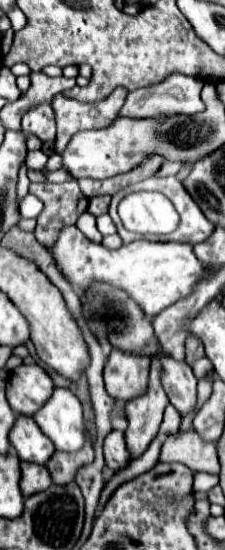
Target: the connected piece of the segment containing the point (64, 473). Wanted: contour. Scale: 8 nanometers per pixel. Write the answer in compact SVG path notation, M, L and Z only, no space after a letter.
M87 440L85 448L81 452L75 452L75 454L65 454L65 452L55 452L53 458L47 462L47 468L51 472L51 478L55 484L69 484L75 480L77 476L77 470L85 464L91 464L93 462L93 448Z

